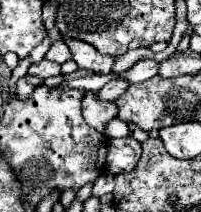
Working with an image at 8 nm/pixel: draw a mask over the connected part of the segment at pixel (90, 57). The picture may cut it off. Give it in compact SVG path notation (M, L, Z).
M65 39L65 43L69 45L71 53L73 53L73 61L83 67L83 69L91 69L95 73L111 73L113 63L117 57L113 55L101 55L93 45L79 41L79 39Z

